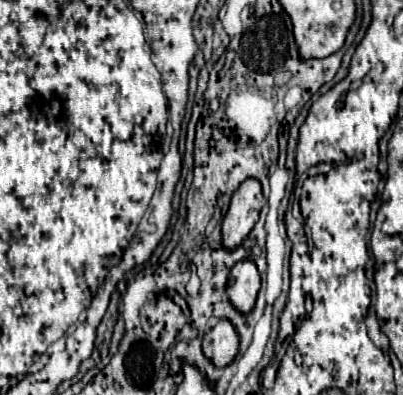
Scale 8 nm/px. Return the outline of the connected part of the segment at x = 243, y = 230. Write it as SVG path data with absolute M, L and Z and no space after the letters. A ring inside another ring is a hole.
M253 177L245 179L231 197L229 211L223 219L223 245L235 249L253 229L259 219L259 211L265 203L261 183Z

